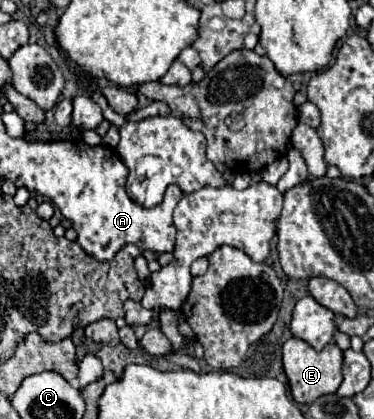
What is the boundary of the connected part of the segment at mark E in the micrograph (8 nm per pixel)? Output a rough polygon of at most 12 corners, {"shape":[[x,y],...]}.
{"shape":[[292,337],[282,363],[296,403],[342,383],[342,351]]}

